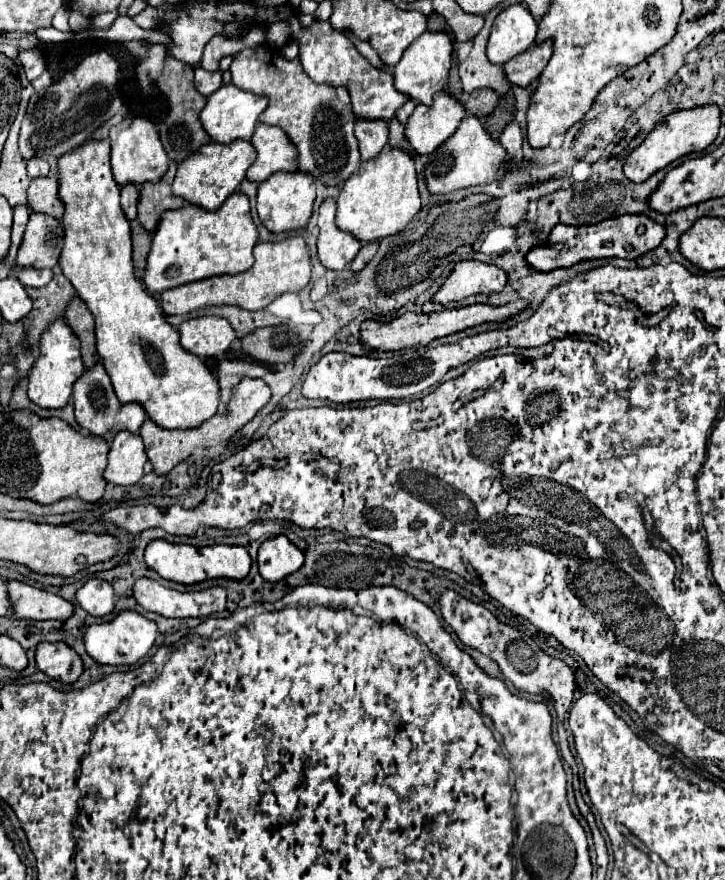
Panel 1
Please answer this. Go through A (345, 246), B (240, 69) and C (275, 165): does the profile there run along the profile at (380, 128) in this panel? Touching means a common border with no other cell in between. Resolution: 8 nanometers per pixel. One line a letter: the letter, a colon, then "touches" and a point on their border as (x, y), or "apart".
A: apart
B: touches (357, 141)
C: apart

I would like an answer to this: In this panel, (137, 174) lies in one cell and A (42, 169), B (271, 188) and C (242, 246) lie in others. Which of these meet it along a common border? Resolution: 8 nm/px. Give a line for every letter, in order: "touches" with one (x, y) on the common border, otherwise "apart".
A: apart
B: apart
C: apart

